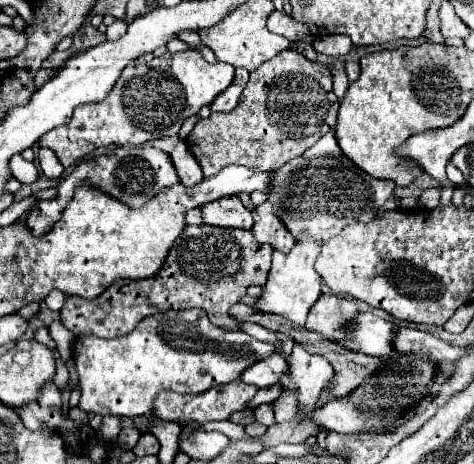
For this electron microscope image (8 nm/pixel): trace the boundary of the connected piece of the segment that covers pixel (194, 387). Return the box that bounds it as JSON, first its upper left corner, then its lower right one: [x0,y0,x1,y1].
[74,308,274,418]

